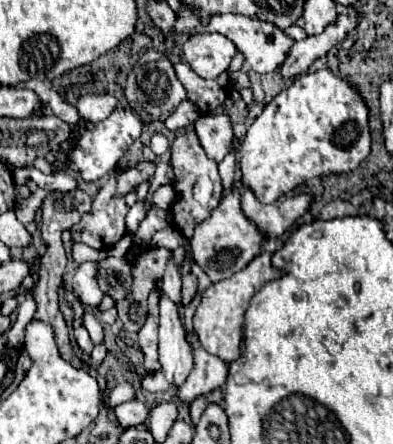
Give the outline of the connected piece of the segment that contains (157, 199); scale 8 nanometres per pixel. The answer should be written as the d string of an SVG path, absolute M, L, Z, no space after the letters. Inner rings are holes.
M159 186L157 192L153 194L153 204L161 210L169 210L171 204L175 202L175 190L173 186Z

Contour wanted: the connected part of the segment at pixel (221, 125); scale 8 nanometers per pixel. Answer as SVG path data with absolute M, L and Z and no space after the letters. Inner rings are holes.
M225 112L207 114L207 116L197 118L195 132L197 132L205 152L209 154L209 158L213 158L215 162L221 162L229 154L229 150L235 142L233 124Z

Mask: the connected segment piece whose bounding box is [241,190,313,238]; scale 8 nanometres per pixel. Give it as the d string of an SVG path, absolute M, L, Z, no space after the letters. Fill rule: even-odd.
M245 190L241 196L241 208L245 216L257 224L261 232L269 238L277 238L287 232L313 204L311 194L297 194L281 198L273 204L261 204L251 190Z

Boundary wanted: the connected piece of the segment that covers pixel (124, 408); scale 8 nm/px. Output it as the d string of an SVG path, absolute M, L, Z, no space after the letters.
M133 398L129 402L123 402L123 404L115 406L115 416L117 416L121 426L129 428L129 426L143 424L147 420L147 416L149 416L149 410L139 398Z

